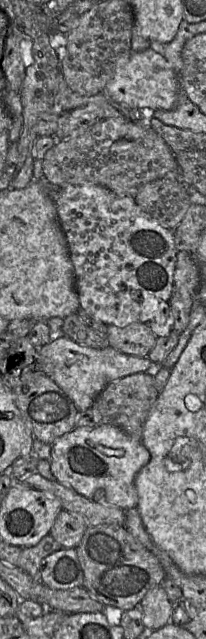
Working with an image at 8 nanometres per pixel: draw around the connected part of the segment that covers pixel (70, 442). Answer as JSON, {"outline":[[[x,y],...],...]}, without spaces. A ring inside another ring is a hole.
{"outline":[[[112,425],[76,427],[51,444],[50,466],[55,480],[76,493],[106,506],[124,510],[136,508],[138,494],[135,478],[148,464],[150,453],[135,440]]]}

